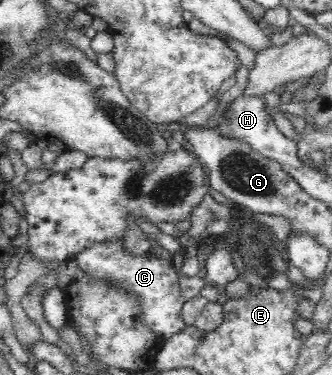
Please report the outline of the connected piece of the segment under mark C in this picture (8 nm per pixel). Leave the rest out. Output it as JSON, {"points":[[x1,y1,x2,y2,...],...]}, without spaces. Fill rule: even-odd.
{"points":[[108,237,103,241,90,245,82,249,75,257,77,264,76,274,70,278,70,281,79,274,87,276,89,280,97,284,109,284,115,286,115,290,125,292,139,302,139,320,158,341,165,342,180,332,187,326,182,318,184,297,180,294,180,285,178,285,178,275,174,269,175,265,168,262,162,256,156,256,147,251,144,254,132,254,124,250,124,237]]}

